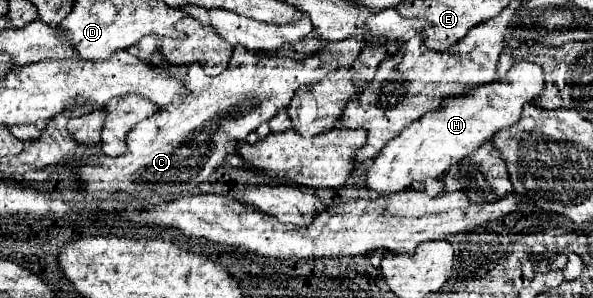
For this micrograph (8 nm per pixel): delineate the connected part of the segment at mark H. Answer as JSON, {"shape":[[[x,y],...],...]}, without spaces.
{"shape":[[[519,61],[507,71],[505,79],[471,87],[457,97],[443,99],[437,111],[427,111],[421,119],[407,125],[399,137],[391,139],[381,149],[367,171],[365,185],[373,191],[379,191],[381,195],[389,195],[403,191],[413,181],[425,181],[443,175],[447,167],[459,163],[463,157],[469,157],[473,151],[477,151],[483,143],[491,141],[499,129],[517,123],[523,107],[535,103],[537,95],[543,91],[543,85],[543,69],[537,63]]]}

